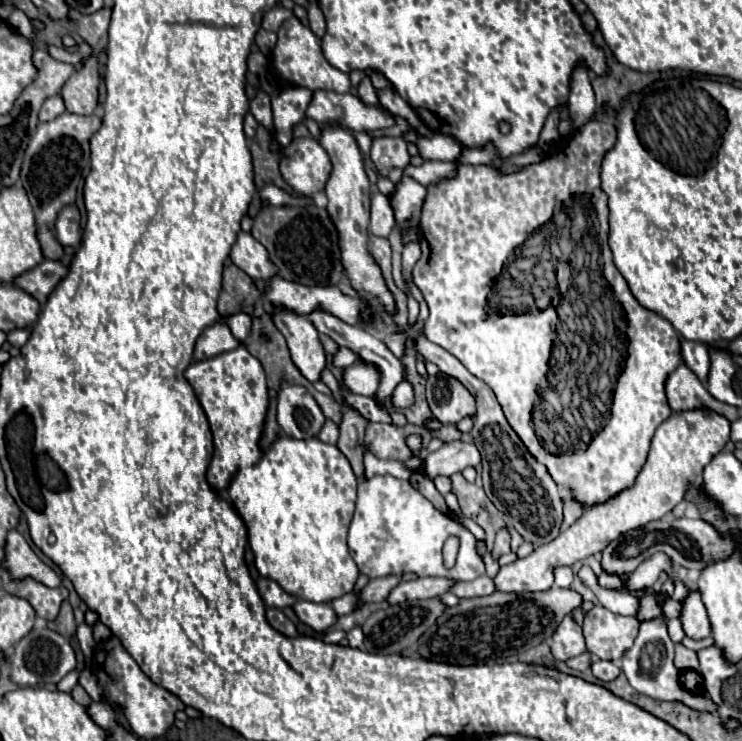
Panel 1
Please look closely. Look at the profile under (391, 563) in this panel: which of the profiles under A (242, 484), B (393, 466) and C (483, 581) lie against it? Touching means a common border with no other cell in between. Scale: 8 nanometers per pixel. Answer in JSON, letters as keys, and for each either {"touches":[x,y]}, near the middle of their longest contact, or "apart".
{"A":{"touches":[347,531]},"B":{"touches":[389,474]},"C":{"touches":[471,580]}}

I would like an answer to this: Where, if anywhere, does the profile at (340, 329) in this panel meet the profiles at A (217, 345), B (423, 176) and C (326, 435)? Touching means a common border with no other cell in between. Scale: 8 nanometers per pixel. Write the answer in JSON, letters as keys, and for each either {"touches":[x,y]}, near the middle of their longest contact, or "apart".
{"A":"apart","B":"apart","C":"apart"}

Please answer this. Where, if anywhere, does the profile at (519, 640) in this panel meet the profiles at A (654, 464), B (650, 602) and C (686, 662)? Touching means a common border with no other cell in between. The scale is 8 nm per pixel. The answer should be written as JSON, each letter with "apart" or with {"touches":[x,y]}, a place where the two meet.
{"A":{"touches":[523,592]},"B":"apart","C":"apart"}

